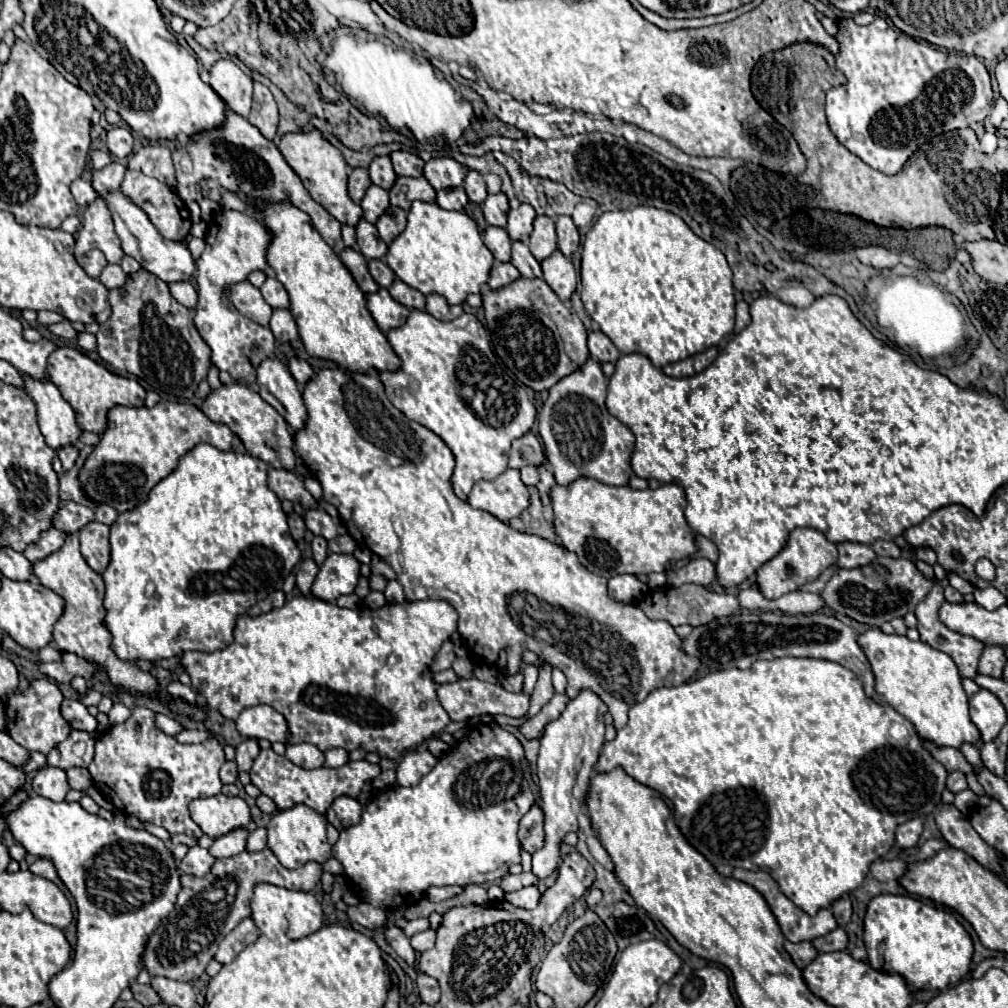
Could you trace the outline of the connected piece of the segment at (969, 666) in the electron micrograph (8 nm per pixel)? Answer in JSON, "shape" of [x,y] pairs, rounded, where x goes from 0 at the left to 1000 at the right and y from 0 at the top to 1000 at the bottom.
{"shape":[[[928,578],[928,582],[924,584],[924,588],[920,590],[920,594],[916,598],[912,598],[912,602],[908,604],[908,612],[912,616],[910,618],[910,626],[914,630],[914,636],[920,638],[920,640],[924,640],[926,644],[932,644],[932,646],[939,648],[947,656],[947,660],[951,662],[951,670],[953,672],[967,674],[969,662],[971,662],[971,652],[973,652],[973,648],[977,644],[977,638],[971,636],[971,634],[967,634],[967,632],[959,632],[959,630],[953,630],[949,626],[939,624],[939,620],[932,614],[932,604],[934,604],[936,596],[938,596],[938,592],[936,592],[936,580]]]}

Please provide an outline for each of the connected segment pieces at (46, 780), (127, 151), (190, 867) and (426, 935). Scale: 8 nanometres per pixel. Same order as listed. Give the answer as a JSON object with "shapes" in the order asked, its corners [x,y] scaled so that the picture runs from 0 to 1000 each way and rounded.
{"shapes":[[[[43,761],[33,771],[33,787],[41,791],[47,791],[51,795],[63,795],[66,785],[68,785],[68,777],[63,763]]],[[[110,126],[106,130],[106,146],[114,158],[124,158],[132,152],[132,136],[124,126]]],[[[193,838],[193,840],[189,840],[189,842],[188,842],[188,846],[184,848],[184,852],[180,854],[178,864],[180,864],[180,866],[184,866],[184,868],[201,870],[203,866],[207,866],[207,864],[209,864],[211,856],[213,856],[213,850],[211,850],[205,842],[201,842],[201,840]]],[[[424,922],[424,924],[418,924],[418,926],[412,926],[408,930],[408,938],[412,943],[424,943],[432,938],[432,924],[430,922]]]]}

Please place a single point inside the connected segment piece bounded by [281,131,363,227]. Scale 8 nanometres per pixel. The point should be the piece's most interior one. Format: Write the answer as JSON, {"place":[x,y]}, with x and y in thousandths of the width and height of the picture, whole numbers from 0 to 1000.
{"place":[318,166]}

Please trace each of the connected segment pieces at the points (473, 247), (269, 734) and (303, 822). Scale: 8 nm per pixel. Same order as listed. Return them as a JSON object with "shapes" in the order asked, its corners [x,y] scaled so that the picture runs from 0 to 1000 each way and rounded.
{"shapes":[[[[412,199],[404,211],[402,229],[396,235],[392,235],[392,239],[386,243],[384,261],[386,261],[388,269],[400,281],[418,289],[420,293],[434,291],[434,293],[441,295],[445,303],[459,303],[463,293],[475,291],[477,285],[483,281],[485,271],[491,263],[491,257],[489,257],[487,249],[481,245],[481,241],[477,239],[473,221],[467,215],[463,215],[459,209],[439,209],[434,201]]],[[[267,699],[247,701],[237,709],[235,725],[247,733],[265,733],[285,737],[289,733],[283,711]]],[[[301,799],[275,805],[265,818],[265,840],[271,844],[277,856],[285,862],[297,862],[307,854],[314,854],[320,858],[324,852],[328,852],[328,838],[324,836],[322,809],[316,809]]]]}

